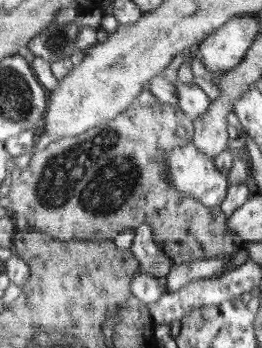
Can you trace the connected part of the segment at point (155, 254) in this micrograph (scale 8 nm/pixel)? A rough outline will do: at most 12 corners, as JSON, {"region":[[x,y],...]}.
{"region":[[151,224],[135,229],[131,249],[140,273],[168,288],[174,261],[160,248]]}

